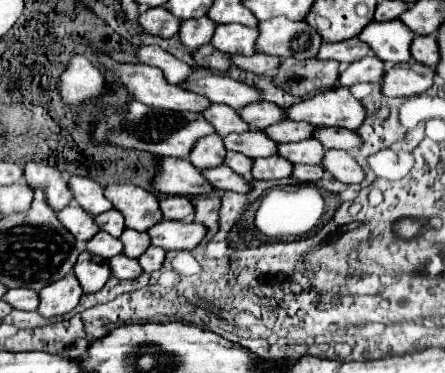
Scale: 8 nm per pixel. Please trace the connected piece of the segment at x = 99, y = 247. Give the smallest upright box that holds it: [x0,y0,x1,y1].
[86,231,122,259]

